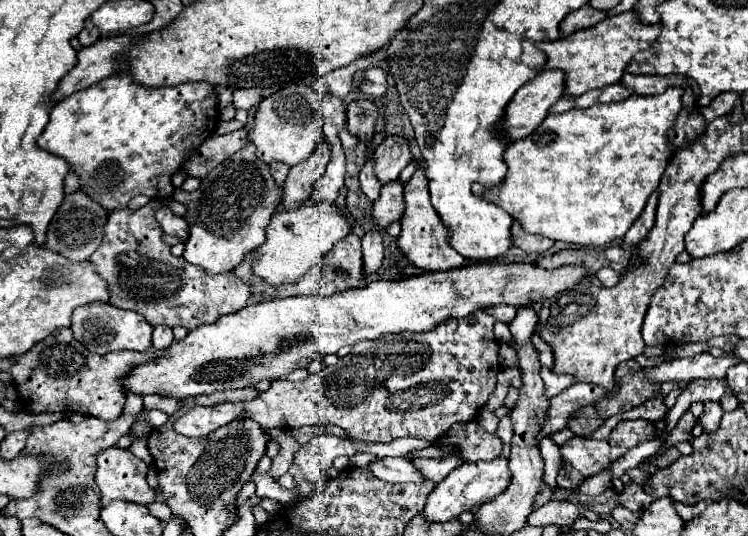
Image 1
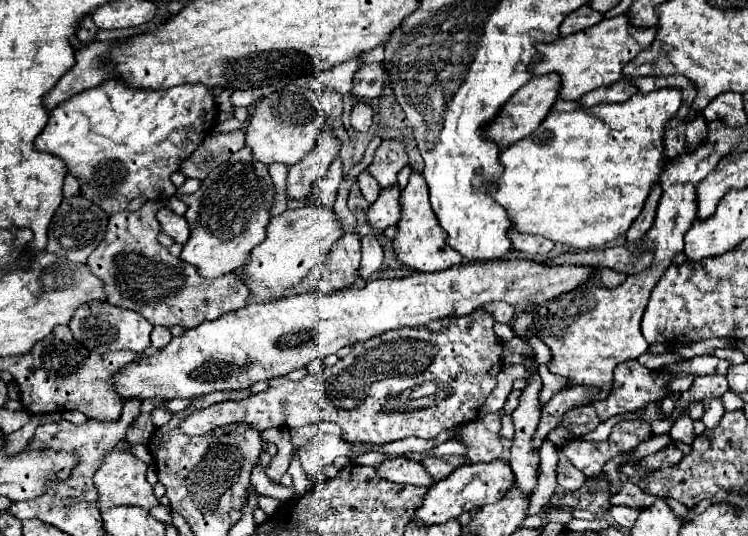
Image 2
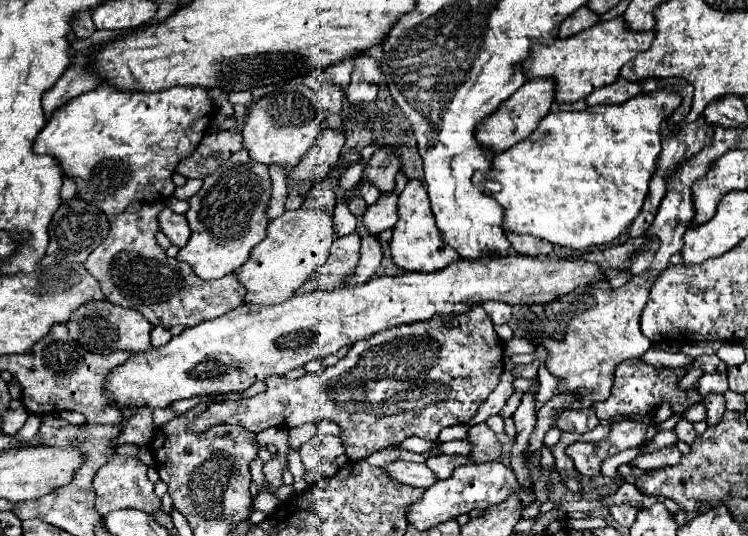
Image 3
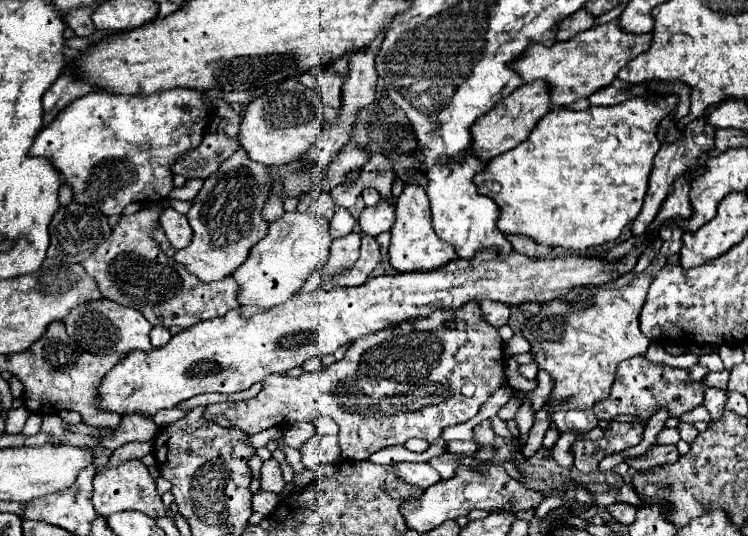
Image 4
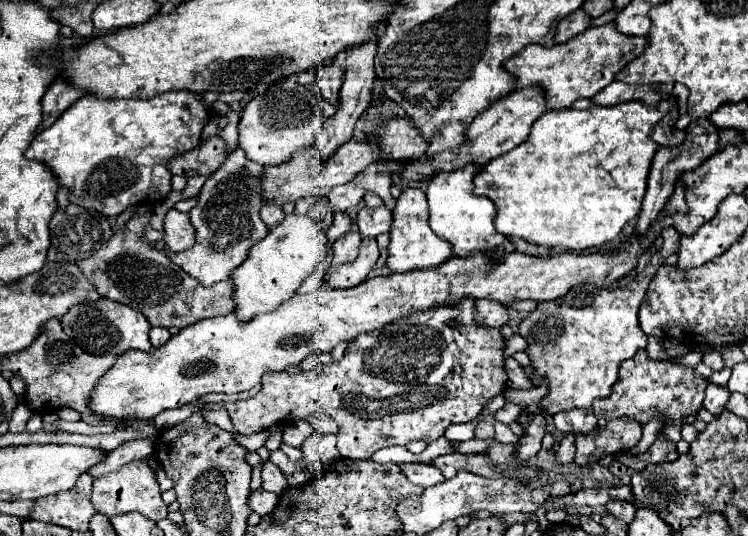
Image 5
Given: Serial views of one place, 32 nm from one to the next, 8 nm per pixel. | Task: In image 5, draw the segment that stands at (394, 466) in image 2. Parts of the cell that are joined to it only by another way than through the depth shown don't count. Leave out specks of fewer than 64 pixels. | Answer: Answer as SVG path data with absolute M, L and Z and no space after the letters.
M402 464L402 472L404 472L404 476L408 476L410 482L420 484L424 488L436 486L446 480L442 476L442 472L438 472L438 468L428 466L428 464Z

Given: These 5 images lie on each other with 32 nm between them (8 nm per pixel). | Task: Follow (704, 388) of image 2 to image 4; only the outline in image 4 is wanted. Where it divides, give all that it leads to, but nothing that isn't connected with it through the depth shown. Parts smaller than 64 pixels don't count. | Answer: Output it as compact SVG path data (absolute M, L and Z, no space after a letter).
M724 370L724 372L710 372L702 382L706 384L706 388L720 388L720 390L726 390L728 376L730 376L728 370Z

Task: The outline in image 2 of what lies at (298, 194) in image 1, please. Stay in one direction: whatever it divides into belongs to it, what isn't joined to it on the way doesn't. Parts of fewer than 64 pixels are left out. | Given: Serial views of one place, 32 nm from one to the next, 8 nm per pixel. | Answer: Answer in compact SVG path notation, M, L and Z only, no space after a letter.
M330 132L318 136L312 152L294 164L288 172L288 198L308 198L312 186L328 172L328 166L338 158L342 140Z

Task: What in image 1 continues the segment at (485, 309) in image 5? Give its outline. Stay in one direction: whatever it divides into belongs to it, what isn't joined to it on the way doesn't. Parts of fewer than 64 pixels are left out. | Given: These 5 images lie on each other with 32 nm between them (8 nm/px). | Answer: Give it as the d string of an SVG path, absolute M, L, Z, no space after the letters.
M494 304L494 306L488 306L486 308L486 312L488 314L492 314L498 322L506 322L506 324L510 324L512 320L514 320L514 316L516 316L516 308L512 308L512 306L506 306L506 304Z

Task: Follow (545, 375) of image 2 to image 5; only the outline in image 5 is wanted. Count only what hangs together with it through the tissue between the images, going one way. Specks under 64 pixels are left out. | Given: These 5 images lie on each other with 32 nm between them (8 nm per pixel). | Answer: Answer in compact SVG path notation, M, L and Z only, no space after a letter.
M542 384L538 388L528 388L528 390L508 388L504 392L504 400L506 402L512 402L512 404L518 404L522 410L526 408L530 414L536 414L536 412L540 412L538 402L546 396L546 392L548 392L548 386L546 384Z

